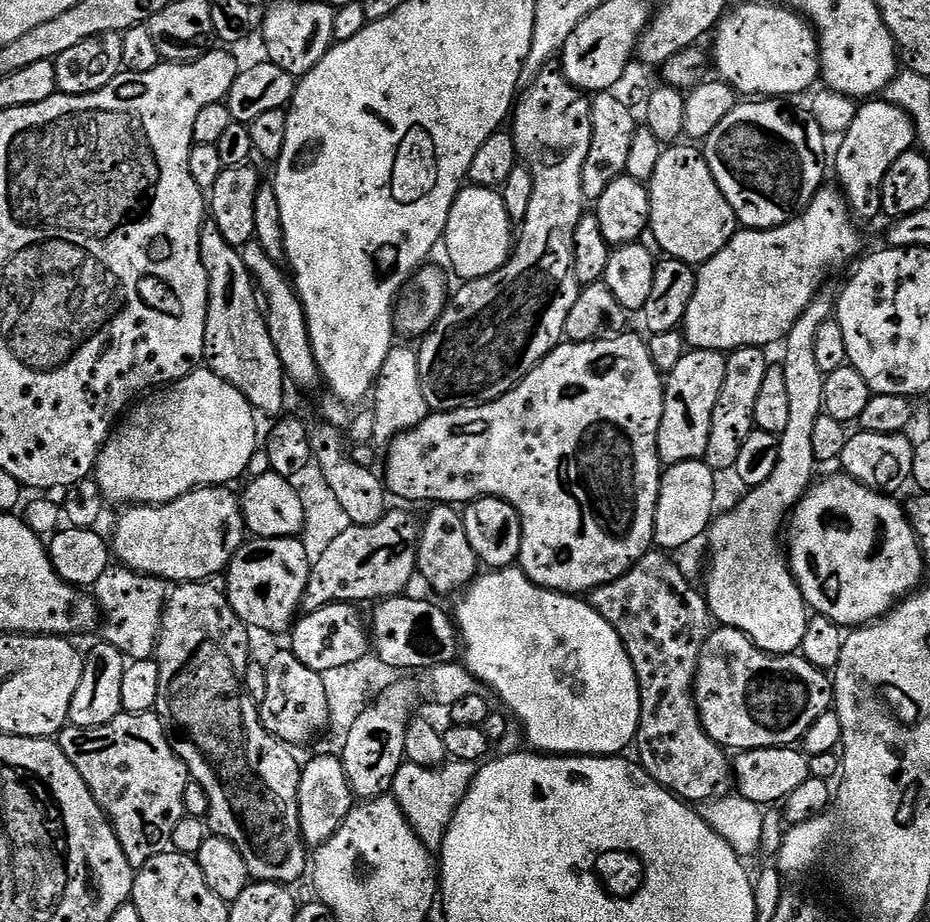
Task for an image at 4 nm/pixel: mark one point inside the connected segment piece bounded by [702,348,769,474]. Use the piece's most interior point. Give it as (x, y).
(733, 421)

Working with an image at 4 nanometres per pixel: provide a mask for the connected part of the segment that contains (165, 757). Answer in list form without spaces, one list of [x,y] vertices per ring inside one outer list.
[[[121,711],[113,720],[97,728],[68,726],[59,733],[58,743],[66,758],[74,762],[74,770],[82,774],[82,782],[86,782],[90,794],[94,794],[98,806],[112,823],[112,829],[133,869],[143,868],[150,858],[171,849],[174,826],[178,826],[178,822],[186,815],[184,795],[190,777],[188,767],[177,758],[169,733],[155,711]]]

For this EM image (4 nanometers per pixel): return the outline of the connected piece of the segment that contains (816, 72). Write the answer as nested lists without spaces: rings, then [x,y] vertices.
[[[740,4],[736,9],[735,8],[736,5],[727,13],[727,15],[725,15],[724,19],[721,20],[714,29],[714,37],[716,36],[716,41],[712,44],[712,56],[716,59],[715,75],[719,77],[719,79],[730,85],[735,92],[744,98],[792,98],[788,96],[796,96],[799,92],[804,91],[807,93],[809,89],[813,87],[811,84],[814,83],[815,80],[819,81],[821,79],[820,46],[812,25],[809,24],[799,12],[794,12],[787,6],[781,6],[781,8],[779,8],[776,4]]]

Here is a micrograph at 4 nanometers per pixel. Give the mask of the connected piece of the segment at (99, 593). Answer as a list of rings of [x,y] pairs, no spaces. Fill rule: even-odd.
[[[111,564],[93,584],[92,594],[103,614],[105,643],[114,646],[129,661],[151,659],[155,655],[160,622],[167,603],[168,588],[165,581]]]

